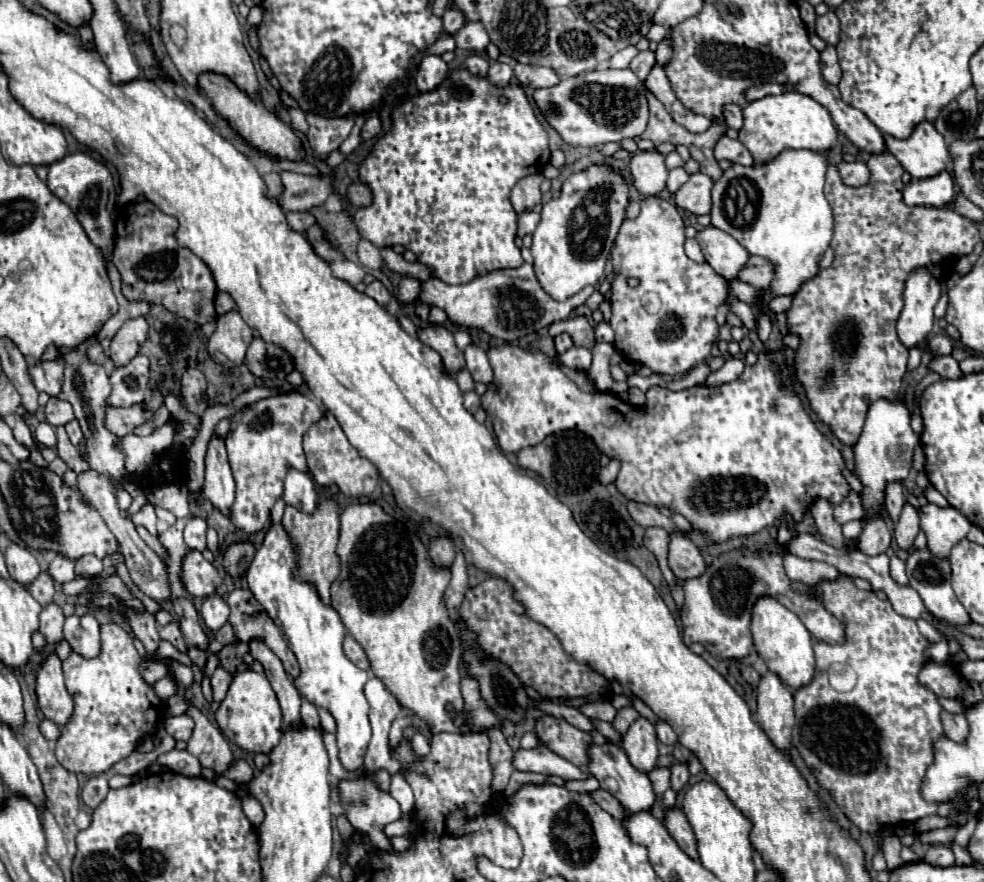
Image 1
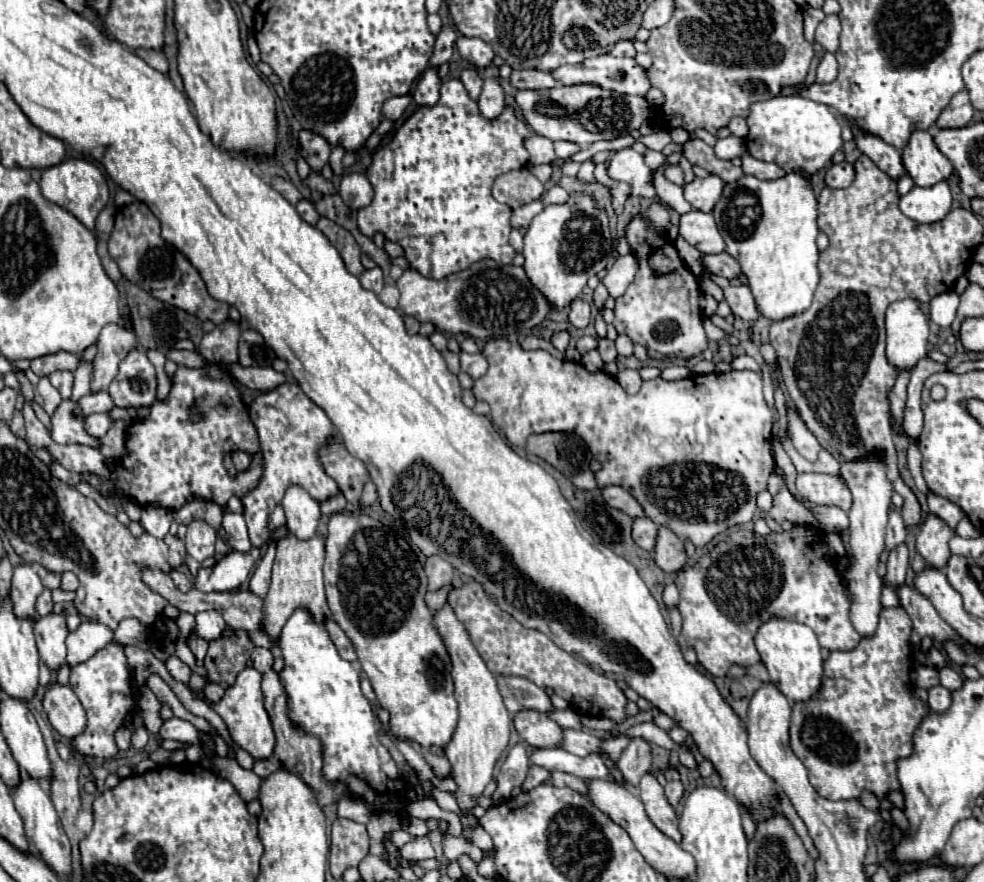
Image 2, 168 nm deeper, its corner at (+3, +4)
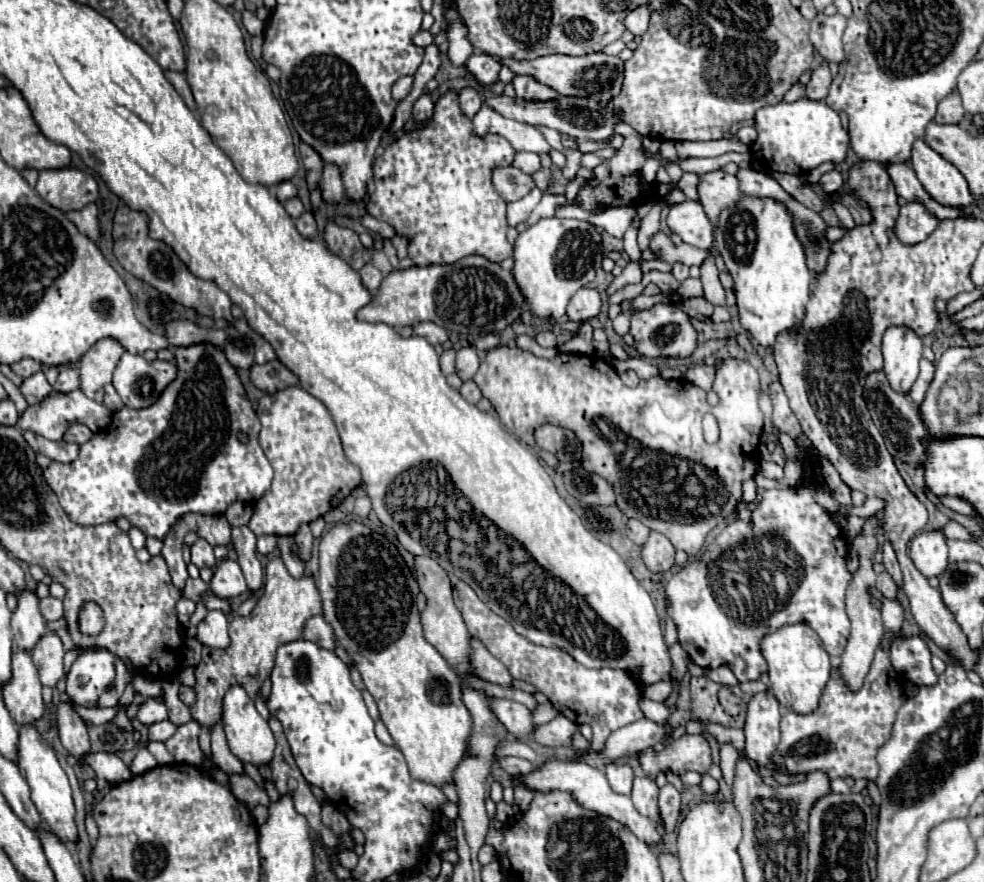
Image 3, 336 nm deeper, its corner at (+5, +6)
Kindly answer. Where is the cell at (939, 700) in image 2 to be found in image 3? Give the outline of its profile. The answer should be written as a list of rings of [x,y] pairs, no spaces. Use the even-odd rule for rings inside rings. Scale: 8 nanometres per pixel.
[[[920,636],[896,638],[890,648],[890,660],[894,670],[904,674],[916,686],[936,684],[936,674],[930,664],[930,650]]]

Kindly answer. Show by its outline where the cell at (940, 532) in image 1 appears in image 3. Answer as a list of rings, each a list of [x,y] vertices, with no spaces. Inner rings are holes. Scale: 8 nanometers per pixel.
[[[938,530],[918,534],[910,542],[910,558],[914,566],[926,576],[940,576],[948,566],[948,546]]]

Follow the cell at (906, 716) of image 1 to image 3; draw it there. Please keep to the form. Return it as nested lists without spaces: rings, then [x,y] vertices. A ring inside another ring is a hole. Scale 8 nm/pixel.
[[[878,648],[864,686],[858,692],[850,692],[838,672],[832,670],[832,678],[820,698],[818,710],[808,716],[796,712],[786,712],[782,716],[782,736],[772,762],[780,762],[790,776],[824,770],[832,780],[846,776],[872,780],[878,776],[876,752],[890,738],[896,710],[904,700],[906,696],[900,688],[900,674],[892,668],[890,652]]]

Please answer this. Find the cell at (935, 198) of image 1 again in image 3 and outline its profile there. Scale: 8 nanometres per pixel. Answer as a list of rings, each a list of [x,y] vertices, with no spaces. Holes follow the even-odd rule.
[[[908,202],[906,206],[900,208],[900,216],[896,220],[896,236],[904,244],[916,244],[928,238],[934,228],[938,226],[938,218],[932,216],[922,204]]]

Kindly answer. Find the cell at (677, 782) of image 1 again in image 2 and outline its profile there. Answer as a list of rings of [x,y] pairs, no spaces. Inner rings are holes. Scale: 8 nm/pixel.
[[[672,780],[672,782],[668,782],[668,784],[664,786],[664,790],[666,790],[666,798],[668,798],[668,802],[670,802],[672,806],[676,806],[676,804],[680,802],[682,794],[684,794],[684,786],[682,786],[680,780]]]

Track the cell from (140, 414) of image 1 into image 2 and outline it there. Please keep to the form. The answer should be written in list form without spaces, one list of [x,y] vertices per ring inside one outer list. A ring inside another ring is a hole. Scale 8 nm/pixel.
[[[104,412],[104,414],[90,414],[90,416],[86,418],[86,432],[88,432],[90,436],[102,438],[102,436],[110,430],[110,424],[112,424],[112,422],[114,422],[114,420],[110,418],[108,412]]]

